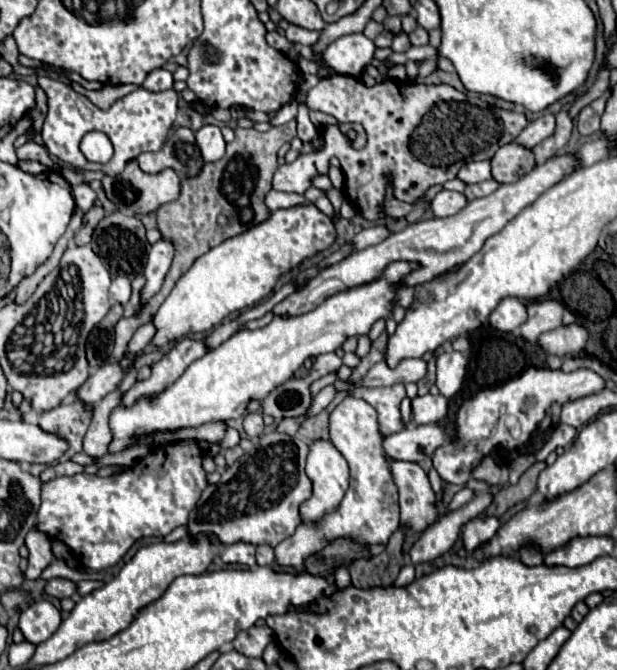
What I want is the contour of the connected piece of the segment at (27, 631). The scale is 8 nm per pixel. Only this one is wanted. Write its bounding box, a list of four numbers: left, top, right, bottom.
[19,600,61,644]

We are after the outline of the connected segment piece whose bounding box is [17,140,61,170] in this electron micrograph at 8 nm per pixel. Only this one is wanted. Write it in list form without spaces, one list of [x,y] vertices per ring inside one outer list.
[[[29,140],[21,148],[17,148],[17,158],[19,160],[37,160],[37,162],[45,164],[49,169],[61,170],[61,167],[50,158],[45,146],[41,146],[41,144],[33,142],[33,140]]]

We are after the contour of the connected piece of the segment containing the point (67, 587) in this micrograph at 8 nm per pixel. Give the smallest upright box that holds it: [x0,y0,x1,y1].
[45,578,77,598]

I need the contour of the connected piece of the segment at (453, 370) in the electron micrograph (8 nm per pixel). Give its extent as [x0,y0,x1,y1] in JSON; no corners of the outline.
[437,352,467,398]

